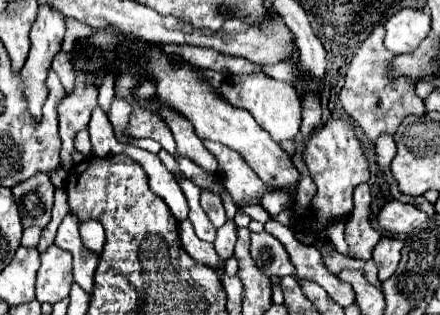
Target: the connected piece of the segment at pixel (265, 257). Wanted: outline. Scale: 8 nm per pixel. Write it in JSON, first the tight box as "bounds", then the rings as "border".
{"bounds":[251,232,295,277],"border":[[[267,232],[251,234],[251,256],[255,264],[269,276],[285,277],[295,274],[295,268],[289,260],[289,256],[281,246],[279,240],[275,240]]]}

